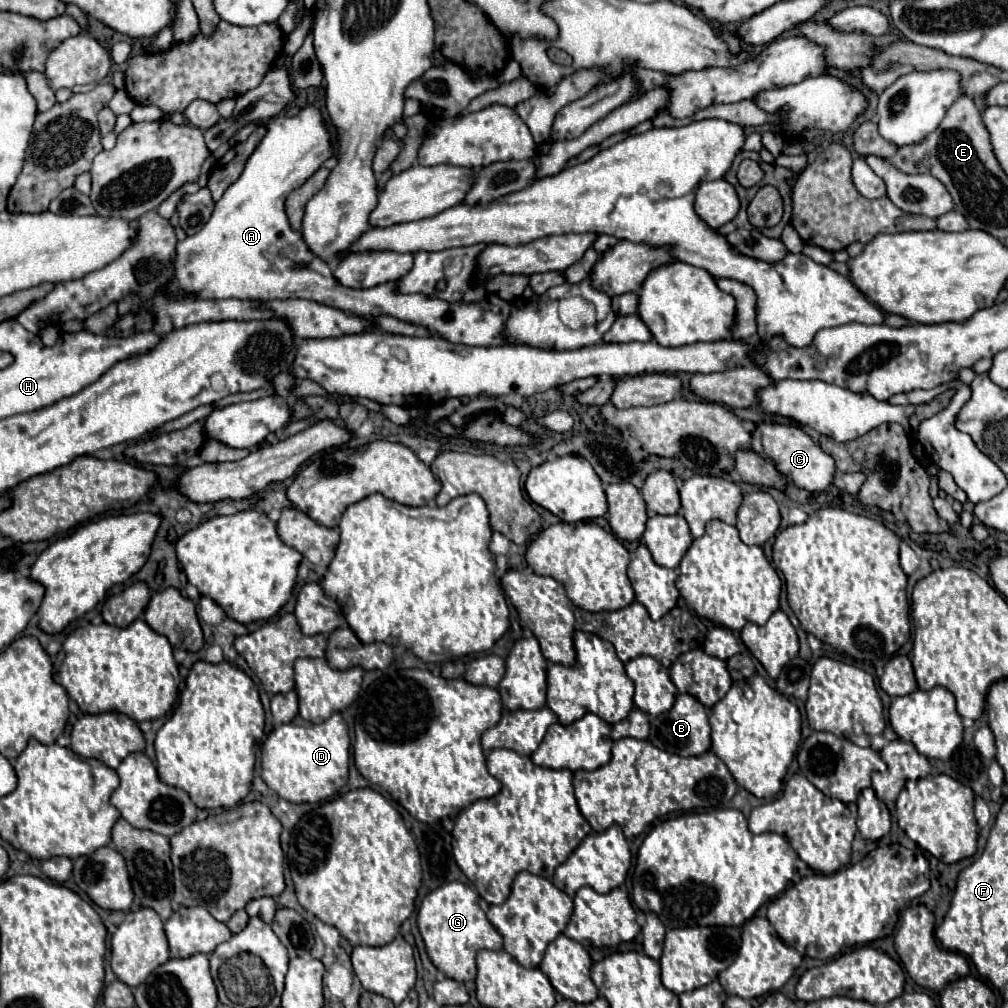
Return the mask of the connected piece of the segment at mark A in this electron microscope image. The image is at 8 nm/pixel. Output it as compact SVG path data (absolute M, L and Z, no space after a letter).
M306 106L300 110L298 116L276 116L266 124L268 132L246 162L246 168L242 176L224 192L224 196L216 202L214 214L208 220L208 224L194 236L186 236L182 242L176 244L174 252L174 278L170 278L160 292L164 292L170 298L186 298L186 296L198 296L204 300L220 300L220 298L238 298L238 300L288 300L288 298L304 298L314 300L338 310L344 310L348 314L358 316L394 316L402 322L418 324L428 328L432 334L438 334L452 344L466 344L466 346L502 346L508 344L508 338L504 336L506 322L510 318L510 302L502 300L498 294L488 294L486 298L478 302L446 302L440 298L430 298L426 294L402 294L398 290L398 284L386 282L378 284L374 288L356 290L342 286L334 274L330 272L330 266L314 256L310 248L306 246L300 232L292 230L284 212L284 202L290 192L300 188L322 164L332 156L330 150L330 134L324 128L322 114L314 106Z

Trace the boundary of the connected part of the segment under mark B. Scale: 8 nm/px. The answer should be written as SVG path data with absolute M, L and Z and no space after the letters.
M678 694L674 706L656 716L650 718L650 736L648 740L670 754L678 754L678 756L698 756L704 754L710 748L710 724L708 724L708 714L706 708L690 694Z

